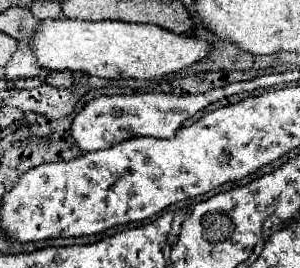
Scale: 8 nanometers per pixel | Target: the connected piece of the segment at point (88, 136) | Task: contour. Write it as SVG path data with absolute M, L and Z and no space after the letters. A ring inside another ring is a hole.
M263 75L251 81L243 83L231 83L221 89L207 91L203 95L165 95L165 93L143 93L143 95L113 95L113 97L97 97L89 101L83 111L73 119L71 125L71 135L75 143L79 145L81 151L99 151L99 149L109 149L125 139L139 137L139 135L149 135L149 137L159 137L159 139L171 139L175 131L183 125L185 119L193 117L197 111L205 109L207 105L229 97L239 91L255 91L261 87L271 87L275 85L275 75Z

